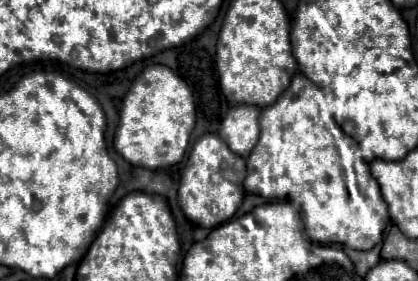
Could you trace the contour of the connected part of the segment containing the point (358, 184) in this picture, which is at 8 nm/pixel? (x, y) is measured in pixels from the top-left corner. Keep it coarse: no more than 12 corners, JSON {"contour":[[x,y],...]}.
{"contour":[[296,73],[262,109],[244,189],[312,241],[370,251],[388,209],[356,139]]}

